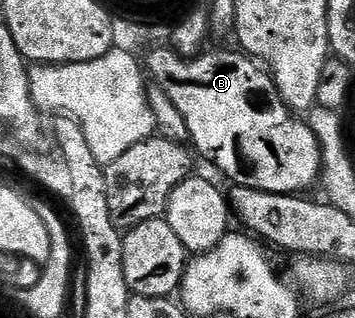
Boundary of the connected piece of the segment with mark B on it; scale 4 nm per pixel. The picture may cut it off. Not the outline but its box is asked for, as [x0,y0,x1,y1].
[145,45,322,195]

